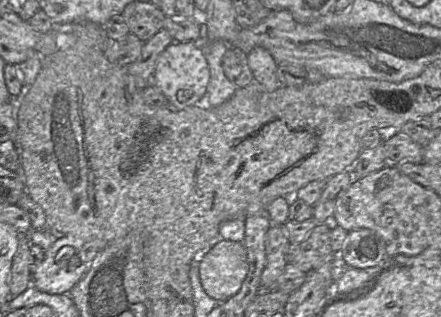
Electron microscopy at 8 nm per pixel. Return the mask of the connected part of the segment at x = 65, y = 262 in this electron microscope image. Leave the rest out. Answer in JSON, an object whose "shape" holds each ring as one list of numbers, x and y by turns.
{"shape":[[72,234,59,237,31,274,31,285,49,294,68,294,87,272,88,264,99,250,89,247,85,254,85,243]]}

